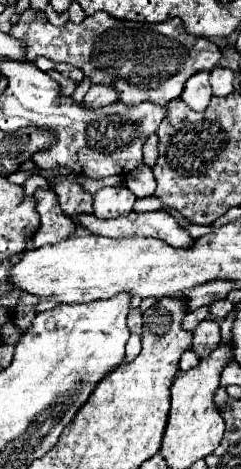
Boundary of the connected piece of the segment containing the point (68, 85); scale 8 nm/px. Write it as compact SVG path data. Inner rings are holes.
M54 69L48 71L47 73L53 80L57 81L59 85L63 87L63 95L71 95L71 93L75 91L75 87L77 87L77 83L75 83L73 79L67 79L65 75L60 74Z

